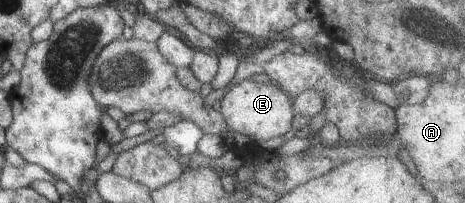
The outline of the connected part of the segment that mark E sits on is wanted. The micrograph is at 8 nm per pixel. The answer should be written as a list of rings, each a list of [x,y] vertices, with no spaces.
[[[249,79],[233,83],[230,90],[220,101],[220,112],[230,130],[250,136],[254,144],[259,140],[283,137],[292,128],[295,113],[292,108],[292,98],[276,84],[257,83]]]

